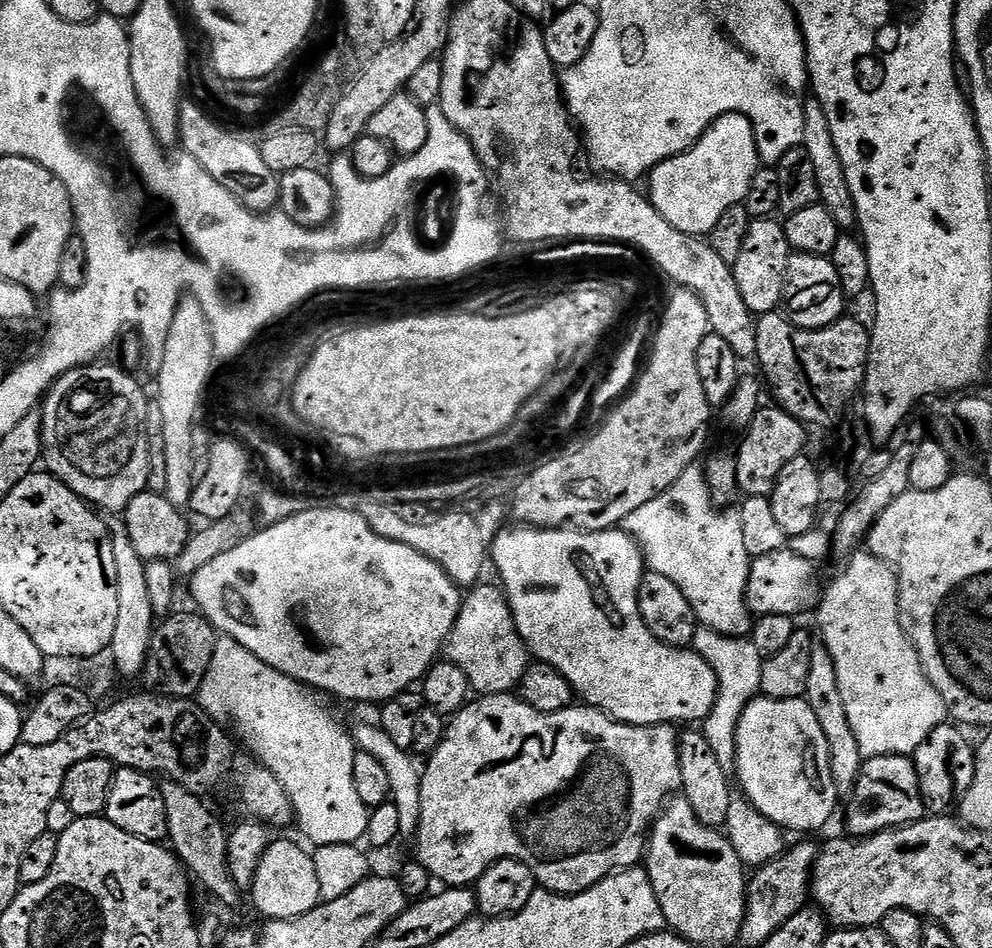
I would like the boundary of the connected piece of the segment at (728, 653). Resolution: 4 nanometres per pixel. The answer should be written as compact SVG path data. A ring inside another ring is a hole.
M701 626L697 627L691 647L710 666L710 670L714 670L716 701L710 714L702 721L702 731L706 742L710 742L710 750L714 750L714 758L718 758L722 770L732 778L736 774L738 722L742 722L746 706L750 706L750 702L760 696L764 660L758 650L754 650L751 639L723 636Z

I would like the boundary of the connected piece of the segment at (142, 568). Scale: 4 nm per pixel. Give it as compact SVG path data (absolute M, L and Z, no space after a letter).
M109 519L107 525L114 546L114 570L118 574L118 619L114 621L114 638L110 647L114 652L117 673L121 677L139 677L144 671L152 634L158 624L158 617L150 606L150 594L146 591L148 564L138 558L138 550L134 550L134 542L130 542L130 530L123 519Z

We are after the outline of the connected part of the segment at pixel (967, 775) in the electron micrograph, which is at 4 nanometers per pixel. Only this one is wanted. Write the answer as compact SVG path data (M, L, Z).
M951 723L939 724L914 754L920 793L924 799L924 811L928 816L949 815L959 805L966 790L970 790L970 782L974 782L976 754L973 745L968 745L967 738L959 731L963 732Z

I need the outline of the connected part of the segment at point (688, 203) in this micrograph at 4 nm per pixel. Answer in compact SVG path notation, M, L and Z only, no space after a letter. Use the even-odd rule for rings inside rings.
M726 114L712 121L712 127L700 135L700 141L693 148L677 156L669 156L653 168L646 180L646 192L658 214L662 214L670 226L704 238L715 233L718 218L722 218L726 210L745 203L761 168L752 123L742 114Z

